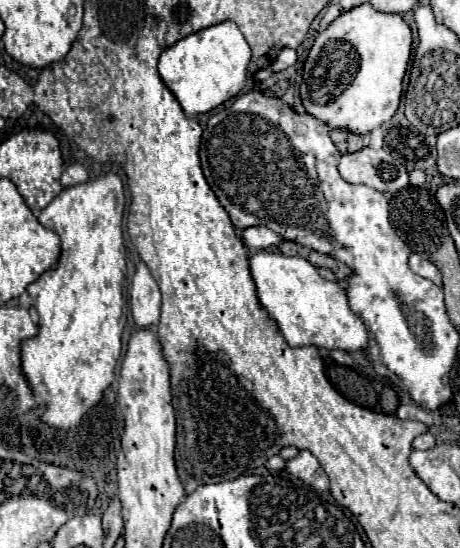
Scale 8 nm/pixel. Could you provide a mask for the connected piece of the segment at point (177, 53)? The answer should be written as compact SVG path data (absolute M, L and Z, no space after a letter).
M221 22L189 34L165 48L159 58L159 76L163 84L179 100L187 116L211 112L229 98L237 96L247 80L247 64L251 60L251 48L245 42L235 22Z

